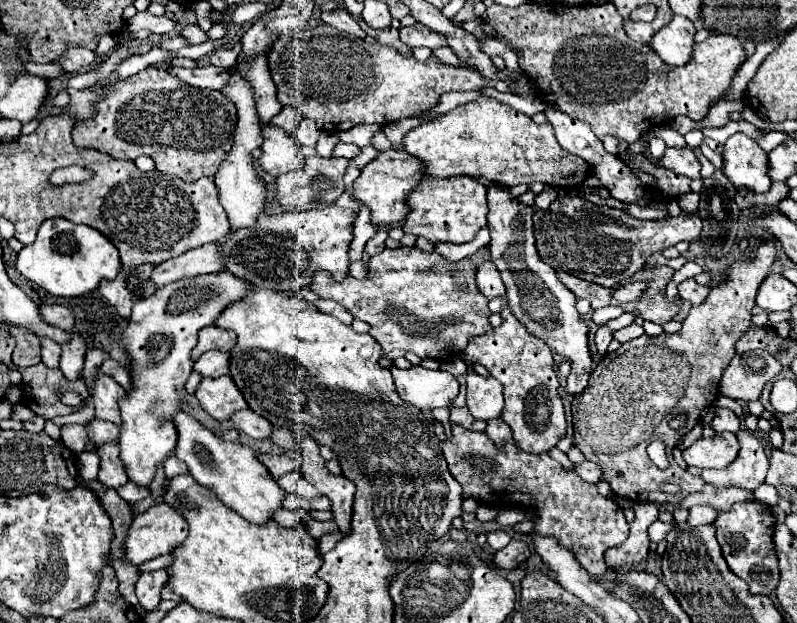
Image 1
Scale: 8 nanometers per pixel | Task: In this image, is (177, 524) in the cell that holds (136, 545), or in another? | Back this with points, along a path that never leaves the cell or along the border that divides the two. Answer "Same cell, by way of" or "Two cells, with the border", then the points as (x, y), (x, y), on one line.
Same cell, by way of (158, 533)

